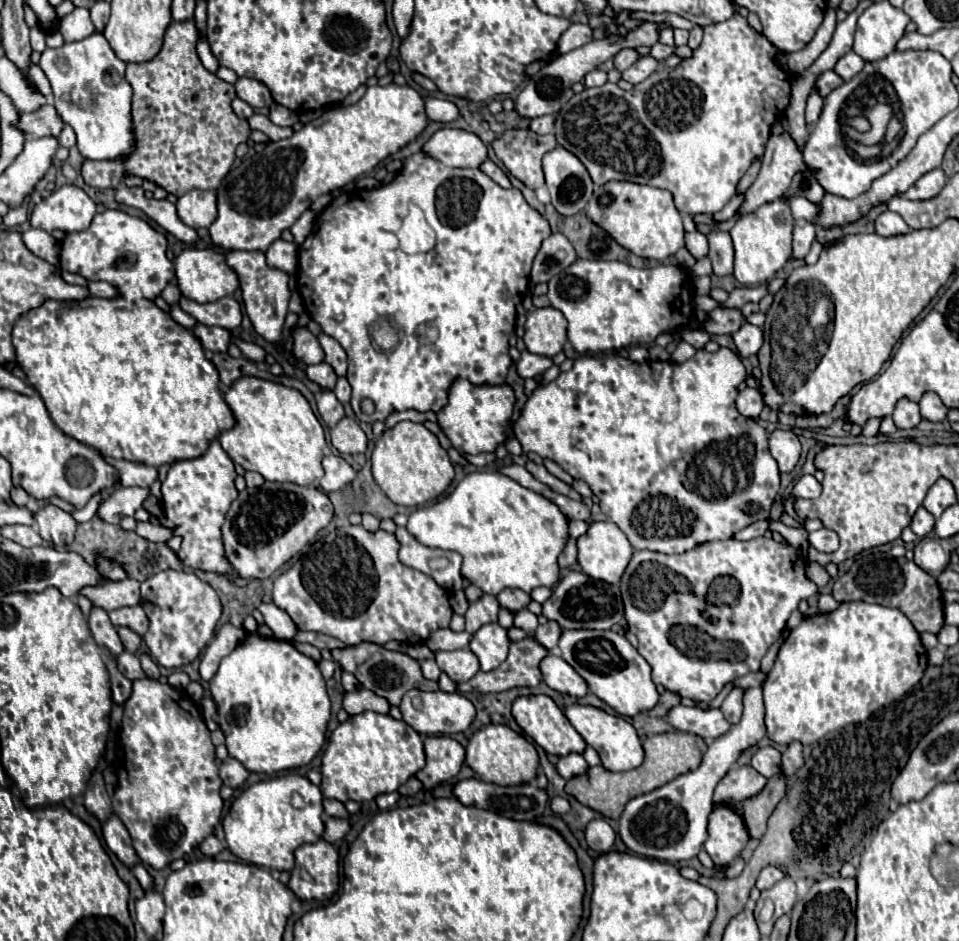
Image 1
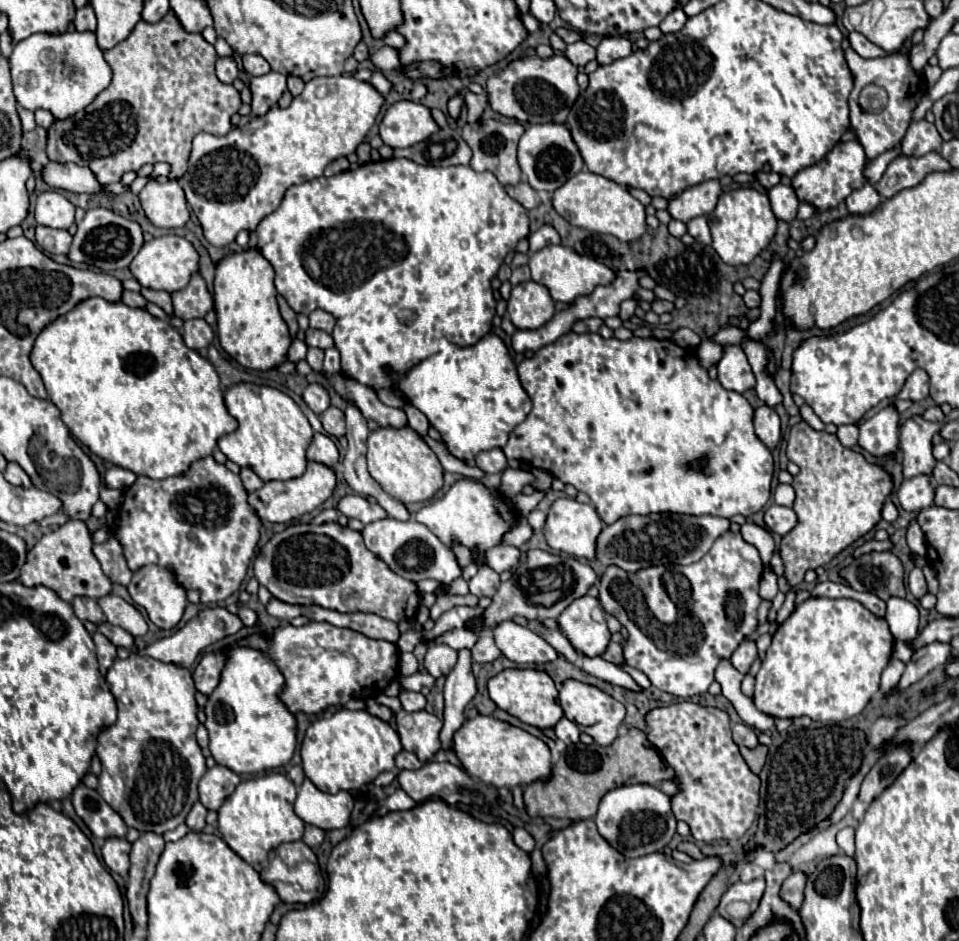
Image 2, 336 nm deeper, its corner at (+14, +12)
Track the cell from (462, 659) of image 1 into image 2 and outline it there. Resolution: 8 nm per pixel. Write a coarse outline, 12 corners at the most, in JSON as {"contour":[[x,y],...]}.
{"contour":[[433,644],[425,654],[425,670],[447,676],[457,662],[457,650]]}

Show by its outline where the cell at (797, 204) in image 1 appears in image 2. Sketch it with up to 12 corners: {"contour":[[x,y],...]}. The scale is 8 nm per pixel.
{"contour":[[933,122],[909,126],[901,156],[921,158],[941,150],[943,140]]}

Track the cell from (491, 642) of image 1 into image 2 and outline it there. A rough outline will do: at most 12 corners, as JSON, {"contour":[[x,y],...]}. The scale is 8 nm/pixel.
{"contour":[[471,650],[445,680],[445,718],[441,744],[449,748],[461,728],[463,708],[475,696]]}

